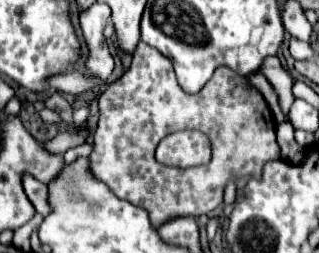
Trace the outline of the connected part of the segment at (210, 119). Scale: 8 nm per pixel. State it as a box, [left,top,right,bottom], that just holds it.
[90,41,280,227]

